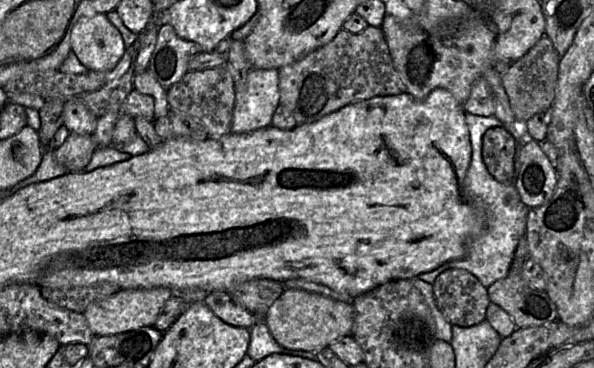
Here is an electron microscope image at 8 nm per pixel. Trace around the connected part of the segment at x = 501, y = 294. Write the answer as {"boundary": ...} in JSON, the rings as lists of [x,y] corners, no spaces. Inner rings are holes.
{"boundary":[[[526,237],[518,243],[508,275],[487,288],[490,302],[500,306],[514,321],[516,328],[540,326],[558,320],[556,305],[546,291],[530,288],[522,278],[523,265],[529,255]]]}

